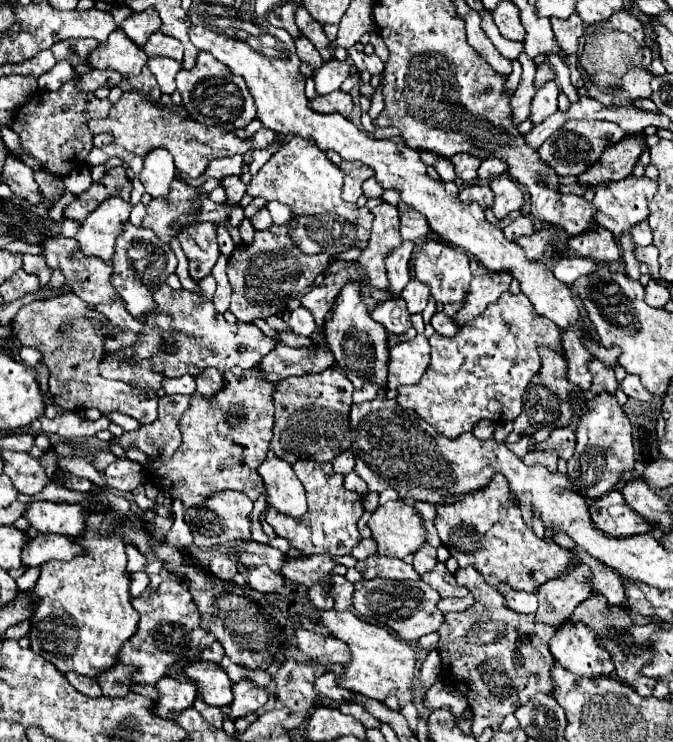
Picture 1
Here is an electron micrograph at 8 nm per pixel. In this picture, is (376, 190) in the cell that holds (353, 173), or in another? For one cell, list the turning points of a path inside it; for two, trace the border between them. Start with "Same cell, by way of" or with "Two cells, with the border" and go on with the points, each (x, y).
Two cells, with the border (363, 194), (362, 186), (364, 185), (364, 182), (366, 182), (368, 178), (372, 178), (372, 176), (374, 176)

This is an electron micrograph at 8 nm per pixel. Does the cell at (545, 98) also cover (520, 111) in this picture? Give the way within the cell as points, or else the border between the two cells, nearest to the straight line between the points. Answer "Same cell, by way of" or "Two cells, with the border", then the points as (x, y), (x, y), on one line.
Two cells, with the border (529, 119), (531, 114), (531, 103), (534, 99), (534, 96), (536, 95), (537, 89)

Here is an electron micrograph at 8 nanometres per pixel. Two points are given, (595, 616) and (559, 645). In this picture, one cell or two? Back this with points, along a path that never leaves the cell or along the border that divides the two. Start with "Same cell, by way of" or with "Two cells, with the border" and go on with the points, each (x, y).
Two cells, with the border (570, 619), (573, 621), (584, 621), (584, 624), (587, 624), (592, 630), (596, 631), (599, 643), (610, 653), (615, 666), (614, 676)

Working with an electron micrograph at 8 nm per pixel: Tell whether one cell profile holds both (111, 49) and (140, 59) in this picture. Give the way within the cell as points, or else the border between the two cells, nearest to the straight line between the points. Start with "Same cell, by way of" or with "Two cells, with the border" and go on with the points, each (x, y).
Same cell, by way of (125, 58)

